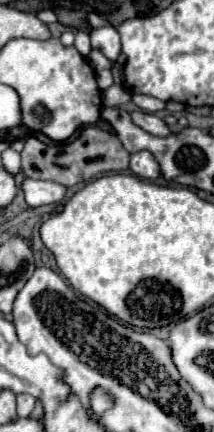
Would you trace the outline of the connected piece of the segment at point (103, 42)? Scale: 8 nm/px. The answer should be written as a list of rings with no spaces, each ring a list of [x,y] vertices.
[[[114,27],[92,29],[90,39],[92,39],[92,47],[100,49],[110,61],[118,59],[118,55],[120,55],[120,35]]]

